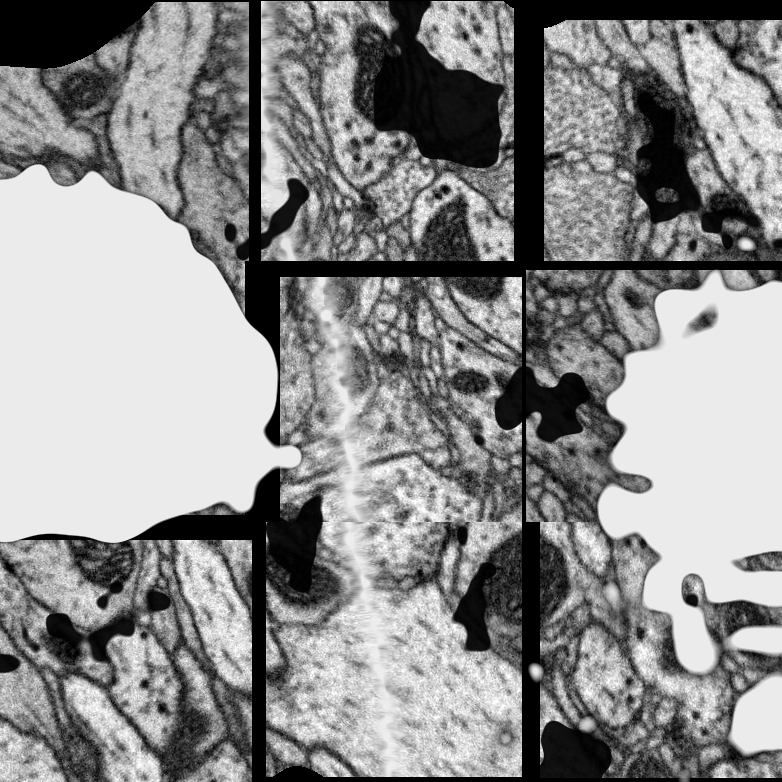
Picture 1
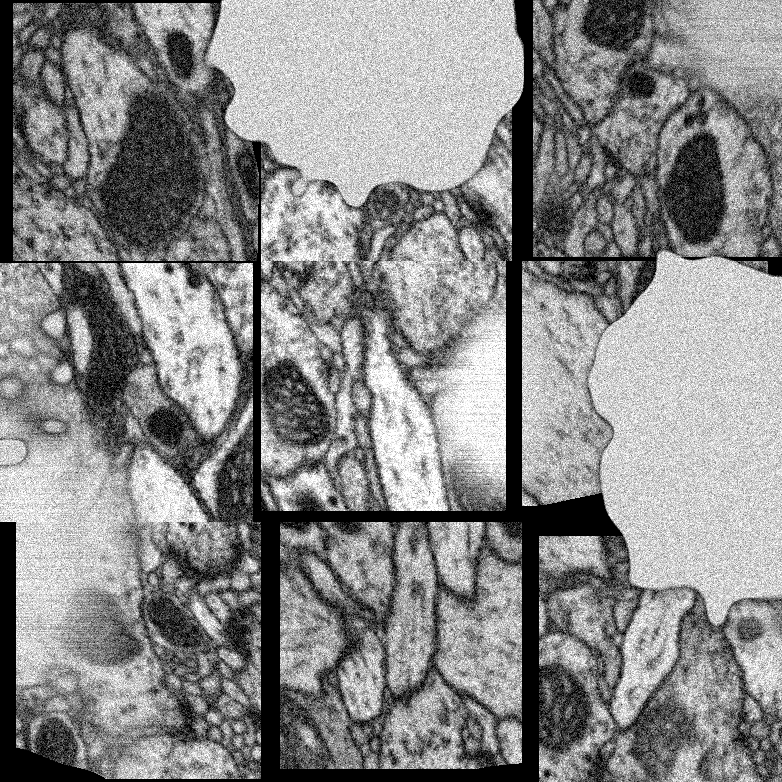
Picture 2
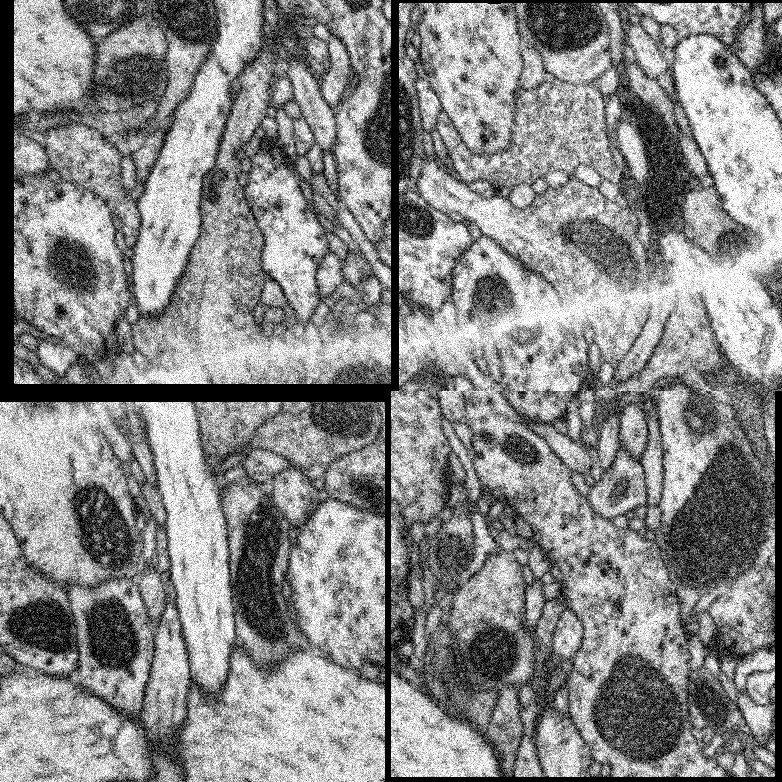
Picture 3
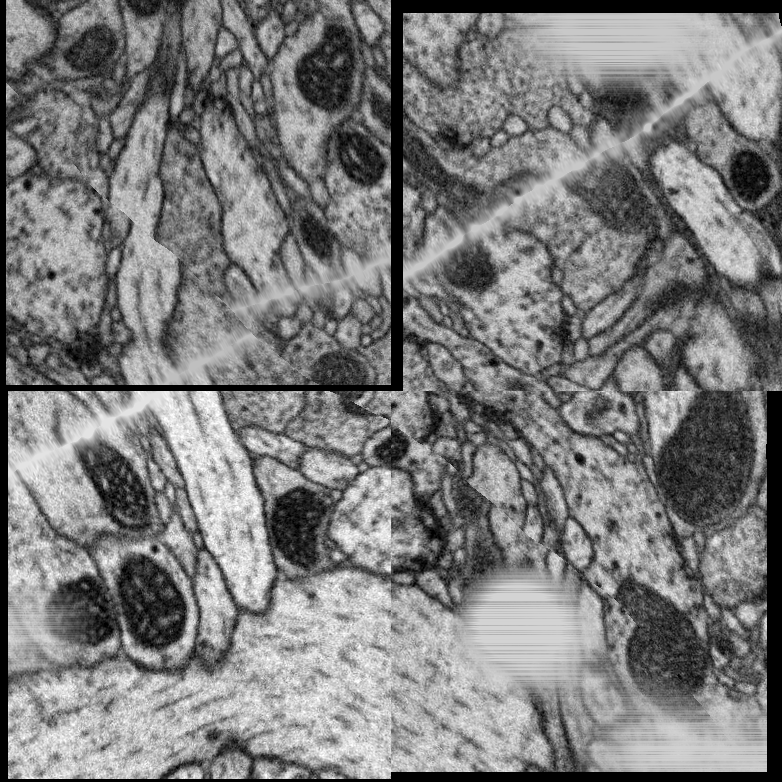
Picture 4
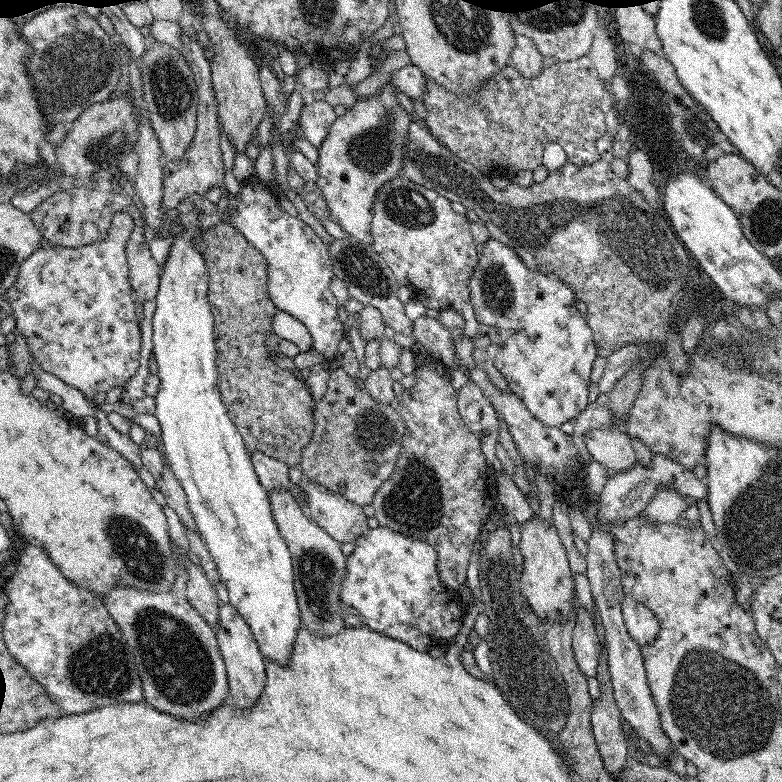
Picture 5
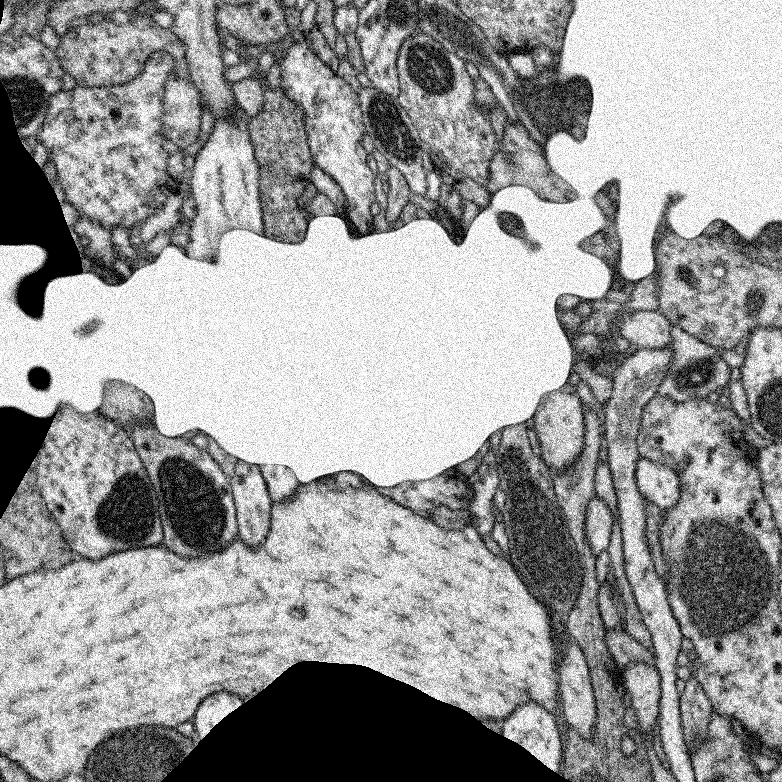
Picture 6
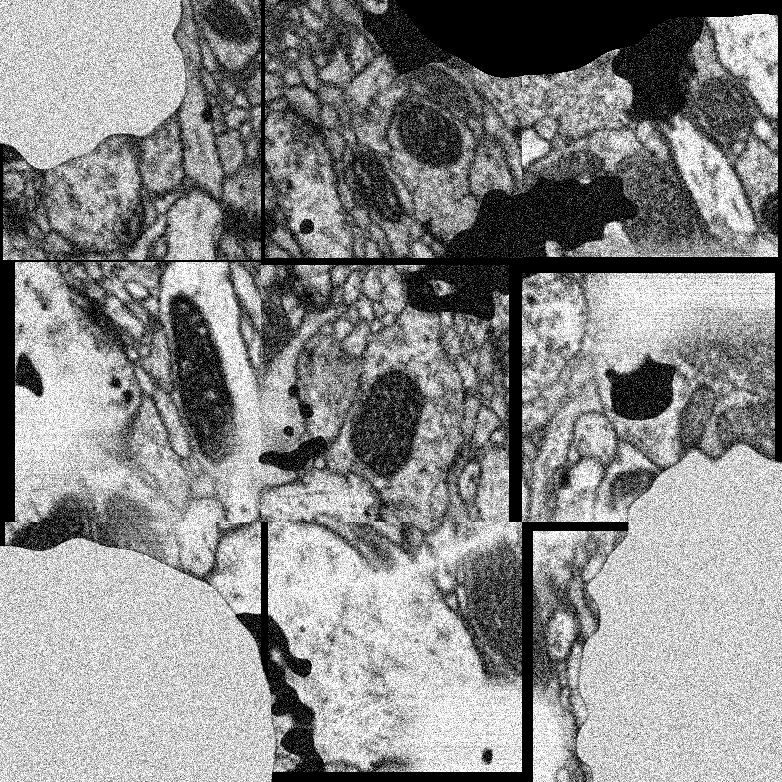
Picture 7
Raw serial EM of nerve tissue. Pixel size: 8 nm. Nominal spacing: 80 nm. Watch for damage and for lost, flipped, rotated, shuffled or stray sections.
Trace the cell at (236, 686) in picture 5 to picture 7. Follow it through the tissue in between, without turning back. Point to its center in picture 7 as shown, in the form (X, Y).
(194, 524)

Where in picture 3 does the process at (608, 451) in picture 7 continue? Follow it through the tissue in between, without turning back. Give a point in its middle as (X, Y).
(575, 457)

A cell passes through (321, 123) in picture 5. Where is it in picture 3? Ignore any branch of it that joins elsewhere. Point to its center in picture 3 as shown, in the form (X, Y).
(331, 86)

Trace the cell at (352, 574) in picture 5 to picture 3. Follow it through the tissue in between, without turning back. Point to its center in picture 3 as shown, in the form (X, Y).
(348, 573)

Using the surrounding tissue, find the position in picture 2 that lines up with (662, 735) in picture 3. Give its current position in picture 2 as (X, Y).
(121, 650)

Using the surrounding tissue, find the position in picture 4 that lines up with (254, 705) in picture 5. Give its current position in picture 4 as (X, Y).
(219, 634)

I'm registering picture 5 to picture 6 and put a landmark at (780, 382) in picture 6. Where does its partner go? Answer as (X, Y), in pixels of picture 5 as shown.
(749, 511)

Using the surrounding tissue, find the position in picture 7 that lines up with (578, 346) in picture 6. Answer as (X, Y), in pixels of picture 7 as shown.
(534, 438)

